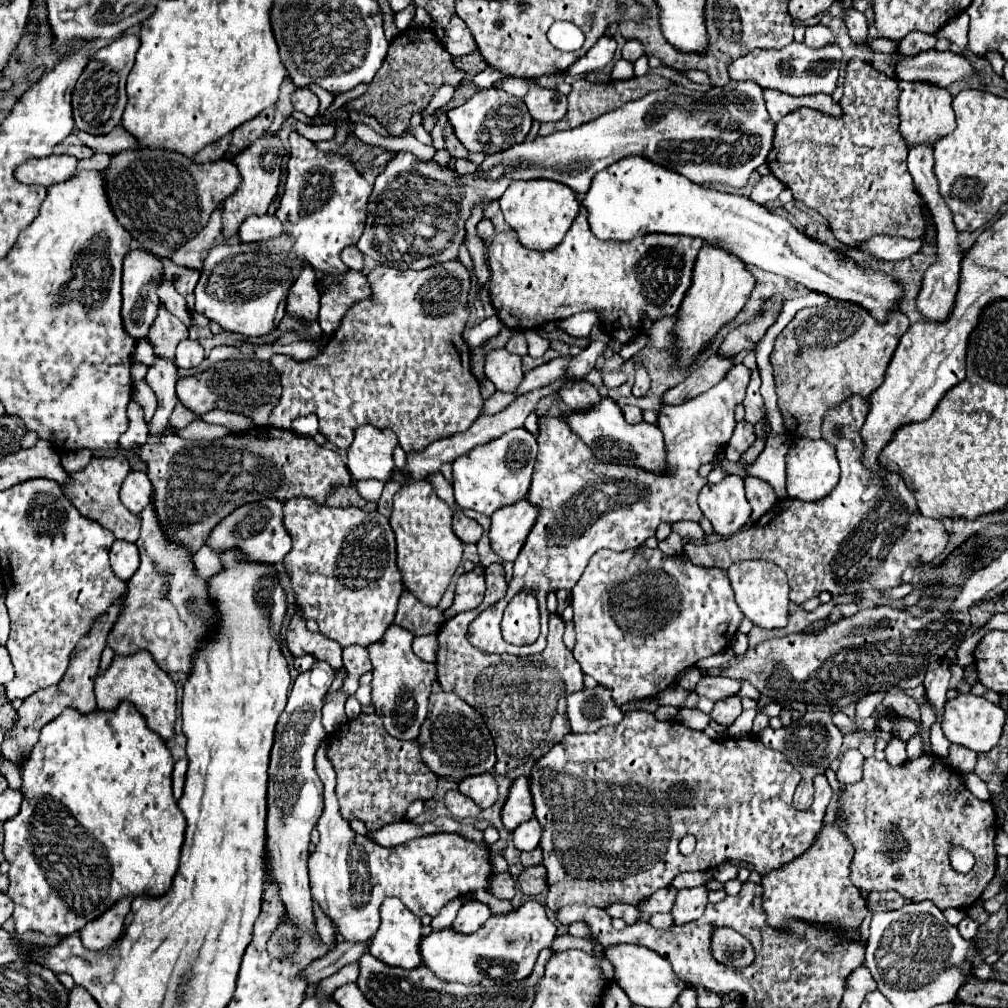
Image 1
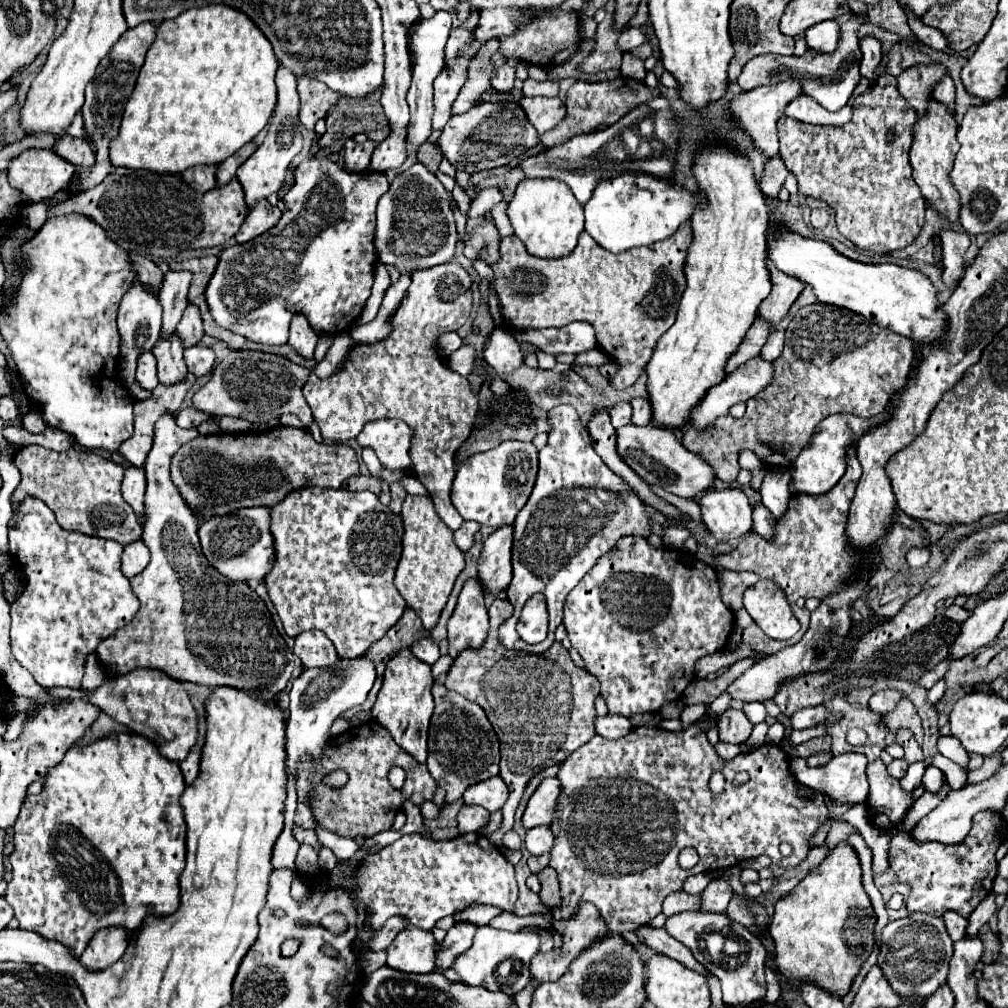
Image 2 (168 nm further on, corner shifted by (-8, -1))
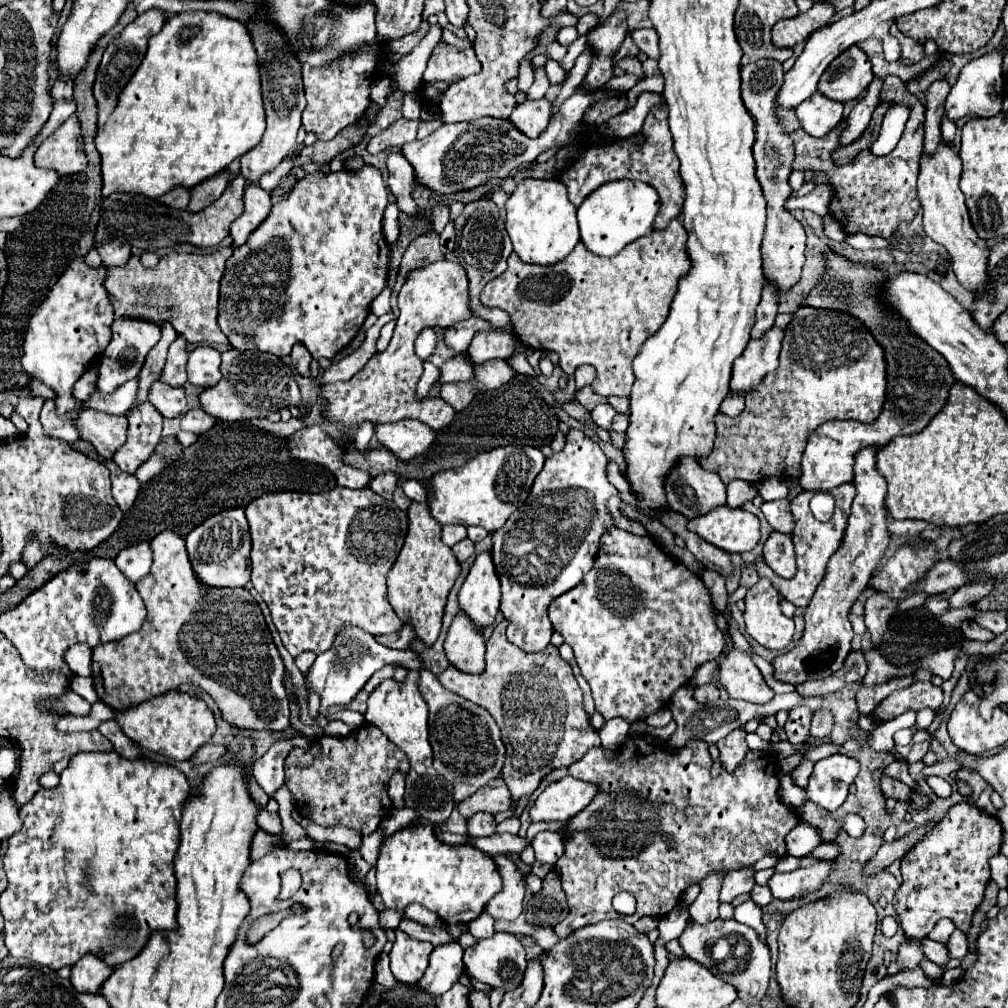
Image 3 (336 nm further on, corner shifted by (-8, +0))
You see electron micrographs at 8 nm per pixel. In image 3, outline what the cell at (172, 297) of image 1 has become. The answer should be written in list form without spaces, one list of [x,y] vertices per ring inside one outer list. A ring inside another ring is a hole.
[[[116,240],[100,244],[98,252],[100,252],[100,258],[102,258],[102,262],[106,266],[124,266],[130,260],[130,256],[132,256],[130,254],[130,246],[120,244]]]

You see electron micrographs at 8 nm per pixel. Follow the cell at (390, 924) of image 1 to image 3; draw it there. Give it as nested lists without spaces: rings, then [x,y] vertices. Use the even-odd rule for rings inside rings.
[[[396,930],[396,940],[390,950],[392,974],[408,984],[418,982],[426,972],[432,950],[434,946],[430,942],[418,942],[402,930]]]

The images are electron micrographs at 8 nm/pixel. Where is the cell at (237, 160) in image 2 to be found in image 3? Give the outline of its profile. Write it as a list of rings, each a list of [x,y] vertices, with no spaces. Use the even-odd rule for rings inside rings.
[[[222,170],[222,174],[214,174],[214,178],[208,178],[206,182],[200,182],[192,188],[192,198],[188,204],[188,210],[198,212],[210,206],[210,202],[218,200],[218,196],[224,192],[230,180],[230,170]]]

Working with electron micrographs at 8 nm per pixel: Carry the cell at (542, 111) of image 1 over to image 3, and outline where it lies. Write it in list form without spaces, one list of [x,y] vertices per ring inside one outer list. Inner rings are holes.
[[[546,98],[526,100],[514,108],[510,114],[512,124],[524,132],[528,138],[538,138],[552,118],[552,102]]]

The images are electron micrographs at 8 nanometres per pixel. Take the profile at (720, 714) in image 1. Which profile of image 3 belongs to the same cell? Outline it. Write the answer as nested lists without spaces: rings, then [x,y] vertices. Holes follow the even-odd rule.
[[[738,728],[734,730],[730,736],[722,738],[722,742],[716,742],[718,750],[720,750],[720,758],[722,758],[722,766],[726,770],[734,770],[746,756],[748,746],[746,746],[746,730]]]

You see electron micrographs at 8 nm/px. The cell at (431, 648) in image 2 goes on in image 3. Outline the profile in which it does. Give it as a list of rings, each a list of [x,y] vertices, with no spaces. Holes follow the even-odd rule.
[[[360,628],[342,630],[334,642],[334,646],[322,654],[318,654],[316,662],[310,666],[308,674],[304,674],[304,686],[310,694],[318,694],[322,698],[322,706],[348,706],[356,694],[364,688],[374,672],[384,668],[384,664],[400,664],[406,670],[422,670],[422,658],[416,650],[390,650],[374,640],[372,634]]]

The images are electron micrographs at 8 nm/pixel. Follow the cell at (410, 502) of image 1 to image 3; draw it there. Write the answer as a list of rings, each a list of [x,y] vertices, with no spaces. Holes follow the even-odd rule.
[[[412,502],[408,508],[408,522],[410,524],[404,546],[392,570],[388,572],[388,598],[398,618],[412,624],[420,640],[424,640],[426,644],[434,644],[442,626],[446,596],[460,574],[460,564],[454,558],[452,550],[442,544],[440,526],[438,522],[434,522],[428,504]]]

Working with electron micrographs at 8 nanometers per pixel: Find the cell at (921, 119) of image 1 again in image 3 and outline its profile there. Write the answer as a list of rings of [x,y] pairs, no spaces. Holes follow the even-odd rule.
[[[946,140],[938,142],[938,150],[934,154],[922,154],[920,158],[920,174],[918,174],[918,198],[924,210],[924,230],[926,234],[942,244],[952,256],[952,268],[958,276],[960,284],[970,292],[980,292],[986,286],[986,262],[988,262],[988,248],[982,238],[976,236],[966,204],[964,194],[958,186],[960,182],[960,156],[954,144]]]

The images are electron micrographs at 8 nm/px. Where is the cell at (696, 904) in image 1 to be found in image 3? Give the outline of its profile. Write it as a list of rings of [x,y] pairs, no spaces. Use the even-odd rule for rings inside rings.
[[[750,868],[734,870],[724,876],[724,884],[720,890],[720,902],[732,902],[736,896],[750,892],[754,888],[754,872]]]

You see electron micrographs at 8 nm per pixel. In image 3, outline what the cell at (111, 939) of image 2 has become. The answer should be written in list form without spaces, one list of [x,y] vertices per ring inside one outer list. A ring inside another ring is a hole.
[[[86,954],[78,964],[72,966],[72,976],[70,982],[78,992],[92,992],[96,994],[104,980],[112,974],[112,966],[106,964],[102,958],[96,954]]]

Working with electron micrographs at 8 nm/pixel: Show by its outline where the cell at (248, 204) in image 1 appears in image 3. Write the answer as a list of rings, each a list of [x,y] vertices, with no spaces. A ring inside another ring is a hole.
[[[258,18],[258,22],[256,20],[250,22],[248,30],[262,66],[260,74],[262,74],[262,96],[264,96],[264,108],[266,108],[266,132],[262,140],[240,158],[240,174],[250,184],[258,184],[264,174],[272,172],[286,156],[292,154],[296,146],[298,130],[302,126],[302,110],[306,106],[306,98],[302,88],[300,62],[294,58],[292,50],[288,48],[286,40],[282,38],[282,32],[270,26],[270,22],[262,18]]]

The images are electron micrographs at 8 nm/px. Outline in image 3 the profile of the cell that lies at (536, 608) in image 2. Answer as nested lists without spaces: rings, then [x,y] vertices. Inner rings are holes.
[[[610,528],[602,536],[602,544],[600,544],[600,550],[596,554],[596,562],[594,562],[592,570],[584,576],[582,584],[574,586],[574,590],[568,590],[566,594],[560,594],[558,598],[554,598],[554,602],[548,606],[548,618],[552,620],[554,630],[564,636],[564,642],[572,646],[574,658],[576,658],[576,662],[580,666],[580,672],[592,686],[592,698],[596,702],[596,710],[606,720],[620,716],[620,718],[624,718],[628,722],[634,722],[634,720],[644,720],[650,714],[656,714],[660,708],[664,708],[670,702],[672,694],[680,686],[684,686],[684,684],[688,684],[692,680],[692,676],[698,670],[698,666],[702,666],[708,660],[714,660],[722,652],[722,648],[724,648],[724,634],[718,630],[718,624],[714,624],[716,610],[714,610],[714,604],[712,604],[712,598],[710,598],[710,590],[704,586],[702,578],[696,576],[694,572],[690,572],[684,564],[680,564],[680,562],[672,560],[670,556],[666,556],[654,544],[652,538],[648,538],[648,536],[640,538],[640,536],[634,536],[634,534],[630,534],[626,530],[620,530],[620,528]]]

